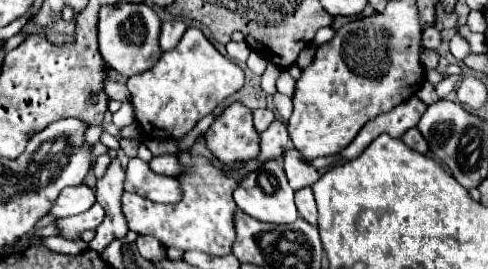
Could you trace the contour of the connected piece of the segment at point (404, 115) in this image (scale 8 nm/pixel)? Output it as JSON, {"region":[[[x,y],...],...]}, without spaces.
{"region":[[[410,97],[388,113],[380,113],[368,121],[360,135],[342,151],[344,159],[356,159],[378,135],[388,133],[390,137],[402,137],[410,127],[416,127],[418,119],[424,115],[426,105],[418,97]]]}

